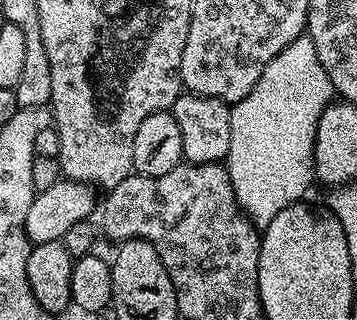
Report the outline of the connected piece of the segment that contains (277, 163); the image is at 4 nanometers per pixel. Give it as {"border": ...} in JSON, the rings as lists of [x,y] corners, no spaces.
{"border":[[[307,35],[296,37],[275,57],[271,59],[271,63],[267,63],[267,67],[263,67],[263,75],[259,75],[259,79],[255,83],[255,87],[251,87],[251,91],[243,99],[232,102],[229,114],[231,115],[231,147],[229,154],[225,156],[223,162],[229,171],[231,179],[231,187],[235,191],[235,199],[240,203],[246,217],[258,227],[264,227],[271,223],[271,219],[275,219],[275,215],[279,215],[279,211],[283,211],[287,207],[298,204],[302,200],[301,197],[309,189],[309,184],[314,184],[315,174],[313,171],[313,148],[315,147],[315,135],[319,127],[319,119],[323,115],[323,111],[334,100],[335,90],[331,79],[327,75],[327,71],[323,71],[323,63],[319,63],[319,55],[316,54],[314,41]]]}

